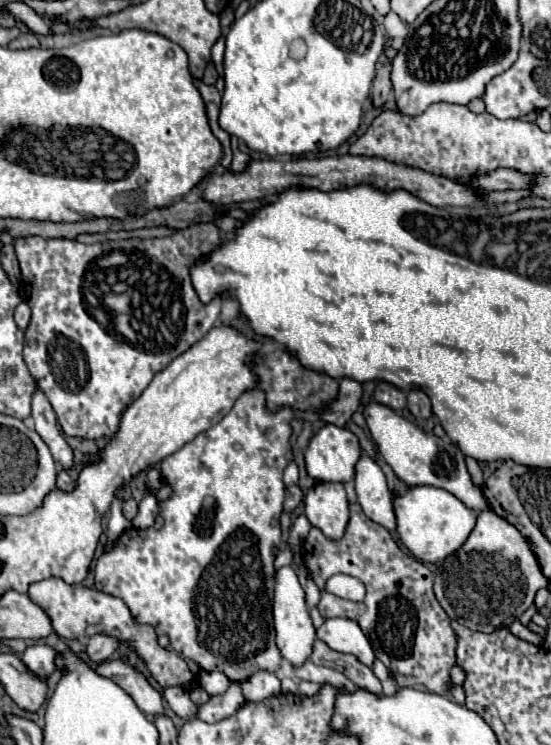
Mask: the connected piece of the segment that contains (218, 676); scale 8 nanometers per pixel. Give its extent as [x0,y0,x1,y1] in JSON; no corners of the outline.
[201,670,229,696]

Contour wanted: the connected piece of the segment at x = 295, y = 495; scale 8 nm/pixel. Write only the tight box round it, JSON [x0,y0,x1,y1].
[285,486,303,512]

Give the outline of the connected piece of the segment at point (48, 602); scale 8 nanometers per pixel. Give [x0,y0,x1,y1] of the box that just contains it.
[29,578,197,690]

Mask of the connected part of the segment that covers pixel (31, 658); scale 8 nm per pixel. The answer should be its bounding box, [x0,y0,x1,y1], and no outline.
[23,644,59,678]

